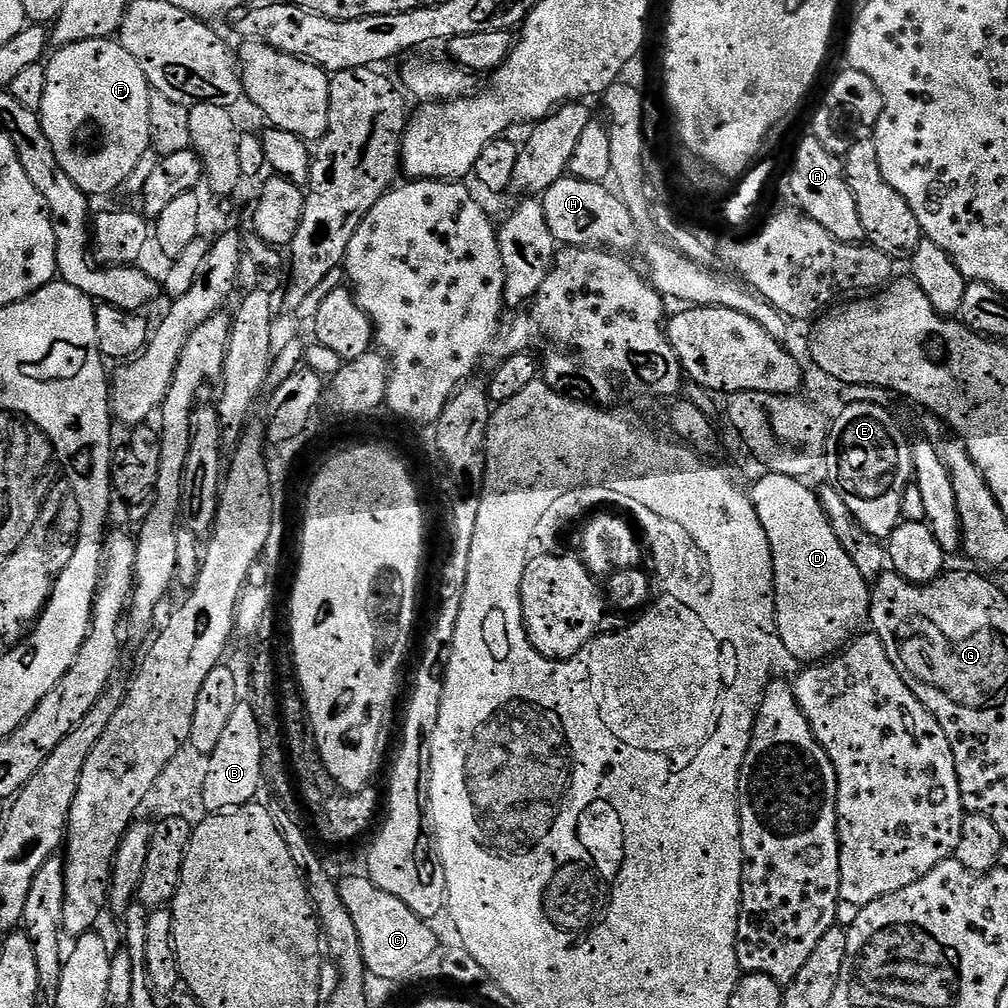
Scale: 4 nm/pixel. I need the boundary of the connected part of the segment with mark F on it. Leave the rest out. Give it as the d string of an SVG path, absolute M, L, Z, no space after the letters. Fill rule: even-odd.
M115 39L110 40L91 40L90 42L78 42L77 44L65 44L55 49L57 52L51 53L50 59L47 61L46 67L46 98L42 100L42 106L38 113L42 122L42 130L46 134L46 138L50 138L50 146L54 150L54 154L58 158L59 165L62 166L64 173L72 179L74 186L78 186L78 190L82 190L90 198L96 196L104 196L107 192L112 192L115 188L120 188L132 175L136 172L136 167L144 160L144 155L150 152L152 148L150 134L150 98L151 91L146 74L142 70L142 66L138 66L138 62L124 49Z

